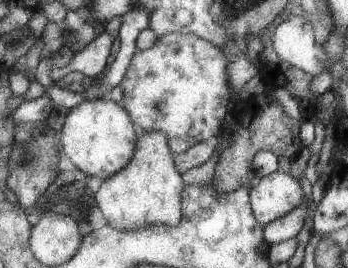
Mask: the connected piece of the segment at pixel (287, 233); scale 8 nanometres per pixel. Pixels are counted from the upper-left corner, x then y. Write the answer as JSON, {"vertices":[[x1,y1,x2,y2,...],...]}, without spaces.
{"vertices":[[301,204,294,210,284,214,281,218,263,226,262,237,264,243,272,245,282,240,294,239,300,231,304,217,306,217,307,204]]}

